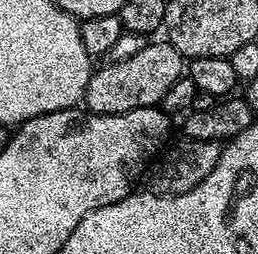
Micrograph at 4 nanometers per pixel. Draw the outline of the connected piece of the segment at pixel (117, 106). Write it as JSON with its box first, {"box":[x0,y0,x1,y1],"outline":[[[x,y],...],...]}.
{"box":[84,41,183,115],"outline":[[[151,41],[139,53],[127,57],[127,61],[106,62],[105,67],[98,66],[89,79],[85,90],[84,106],[95,115],[118,115],[119,113],[131,113],[131,109],[143,109],[144,107],[156,107],[167,97],[167,89],[175,85],[183,77],[183,57],[169,44],[168,41]]]}

